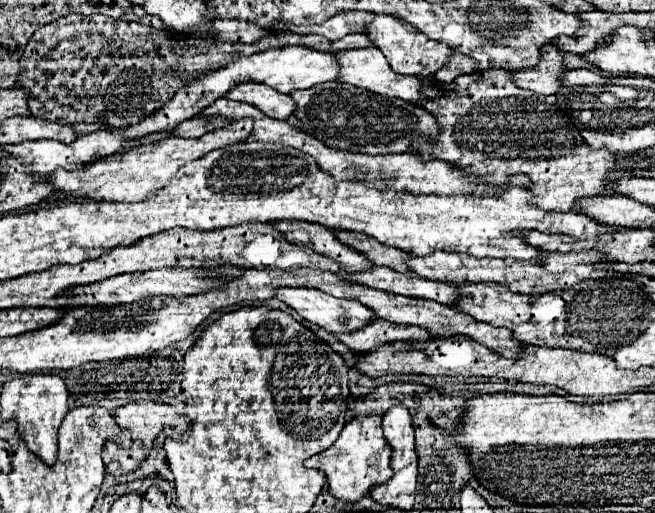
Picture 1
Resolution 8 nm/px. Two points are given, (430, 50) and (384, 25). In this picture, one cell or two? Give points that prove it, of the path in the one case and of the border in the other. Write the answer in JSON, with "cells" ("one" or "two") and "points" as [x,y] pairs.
{"cells":"one","points":[[416,53],[407,47]]}

